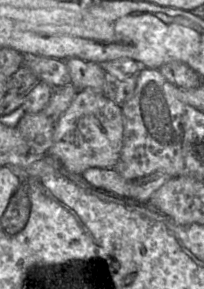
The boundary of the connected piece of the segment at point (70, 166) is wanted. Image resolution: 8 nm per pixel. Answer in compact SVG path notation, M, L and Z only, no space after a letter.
M82 90L55 123L53 142L46 154L58 160L68 172L81 175L89 168L113 168L119 160L122 145L122 108L103 92Z

